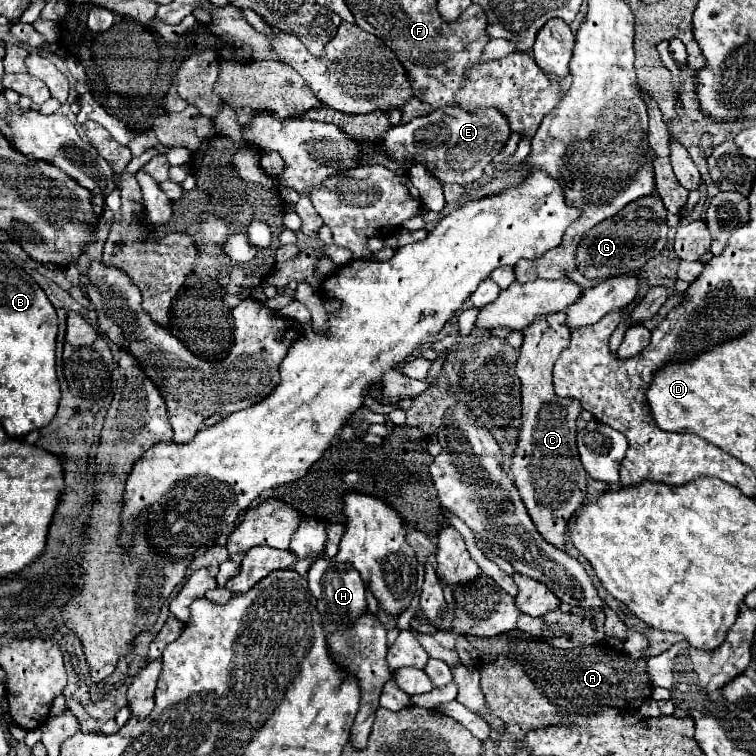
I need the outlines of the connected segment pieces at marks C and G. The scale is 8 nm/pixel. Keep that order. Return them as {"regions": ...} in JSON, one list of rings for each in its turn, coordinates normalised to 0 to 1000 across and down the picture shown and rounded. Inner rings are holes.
{"regions":[[[[747,414],[713,419],[692,435],[692,456],[687,459],[681,488],[689,501],[689,570],[679,597],[676,623],[710,702],[724,718],[739,726],[747,724],[753,687],[776,657],[776,623],[769,615],[761,589],[761,554],[769,541],[761,528],[737,525],[729,504],[731,483],[742,464],[750,462],[753,443],[755,438],[747,430]]],[[[853,258],[851,263],[835,266],[816,284],[771,308],[761,335],[763,353],[774,366],[792,369],[800,364],[819,364],[819,358],[837,358],[856,351],[858,343],[869,340],[882,327],[885,300],[880,295],[880,284],[882,276],[877,274],[874,261]]]]}

